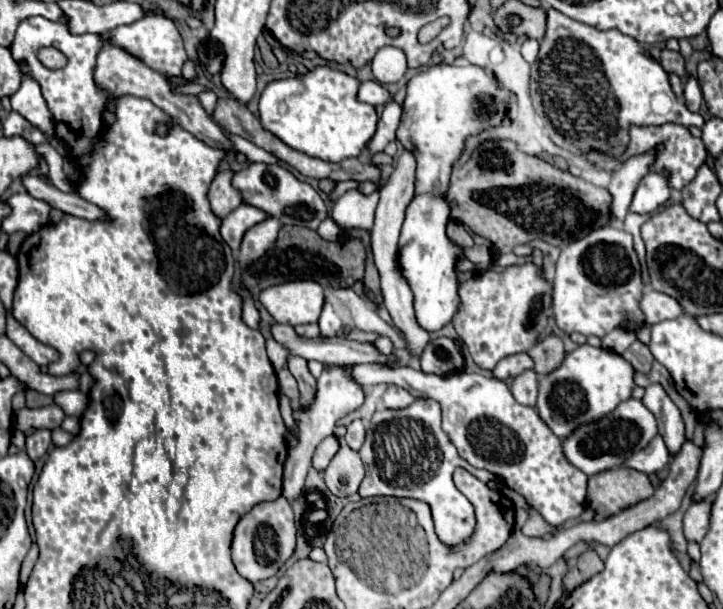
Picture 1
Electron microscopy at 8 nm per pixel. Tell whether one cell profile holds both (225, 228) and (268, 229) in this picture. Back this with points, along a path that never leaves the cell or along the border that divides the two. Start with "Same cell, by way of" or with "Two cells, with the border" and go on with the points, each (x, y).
Two cells, with the border (237, 254), (244, 233), (250, 227), (267, 219), (269, 216)

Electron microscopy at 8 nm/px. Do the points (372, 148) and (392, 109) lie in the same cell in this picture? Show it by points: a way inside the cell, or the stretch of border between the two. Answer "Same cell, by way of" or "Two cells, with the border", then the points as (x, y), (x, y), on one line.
Same cell, by way of (385, 132)

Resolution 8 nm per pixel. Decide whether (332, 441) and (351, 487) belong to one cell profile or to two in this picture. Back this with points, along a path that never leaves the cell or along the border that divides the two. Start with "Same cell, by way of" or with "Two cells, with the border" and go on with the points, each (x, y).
Two cells, with the border (323, 472), (330, 464), (332, 457), (339, 451), (341, 444)

